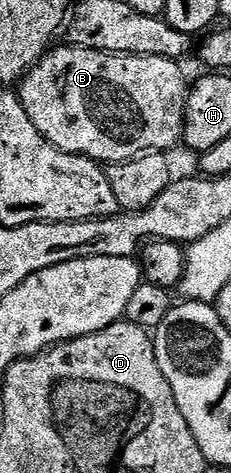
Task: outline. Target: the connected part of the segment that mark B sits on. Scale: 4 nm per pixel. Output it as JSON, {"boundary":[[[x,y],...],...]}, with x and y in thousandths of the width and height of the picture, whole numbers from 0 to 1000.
{"boundary":[[[238,97],[208,108],[199,118],[139,140],[130,152],[100,163],[74,186],[82,211],[100,218],[100,230],[126,241],[143,266],[160,266],[173,283],[199,292],[260,321],[294,321],[320,330],[377,330],[403,340],[442,342],[450,349],[519,347],[528,338],[571,338],[584,330],[615,330],[623,321],[719,323],[723,313],[766,307],[792,294],[792,243],[810,237],[810,205],[818,201],[818,169],[792,163],[792,152],[762,129],[732,123],[680,123],[675,118],[545,118],[541,114],[489,114],[485,110],[424,110],[390,97],[359,101],[255,101]]]}

